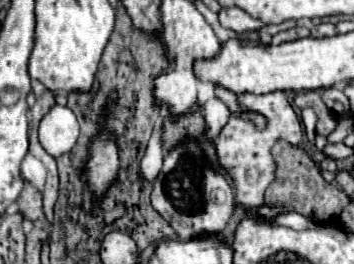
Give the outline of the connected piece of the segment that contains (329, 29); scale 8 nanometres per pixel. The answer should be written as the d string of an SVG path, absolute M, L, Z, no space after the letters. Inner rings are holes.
M321 23L321 25L315 25L311 27L311 35L313 37L333 37L337 31L335 31L335 25L333 23Z

